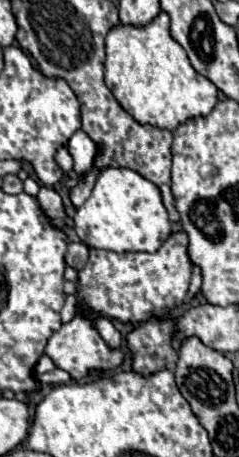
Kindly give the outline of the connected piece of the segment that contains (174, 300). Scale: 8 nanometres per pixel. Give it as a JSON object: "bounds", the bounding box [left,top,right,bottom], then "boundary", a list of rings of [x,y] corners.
{"bounds":[75,231,197,323],"boundary":[[[179,231],[171,233],[155,253],[115,253],[91,249],[87,265],[79,271],[79,289],[75,295],[93,311],[105,313],[105,317],[119,319],[123,323],[139,323],[141,319],[163,317],[163,313],[183,305],[191,277],[197,273],[187,245],[187,233]]]}

